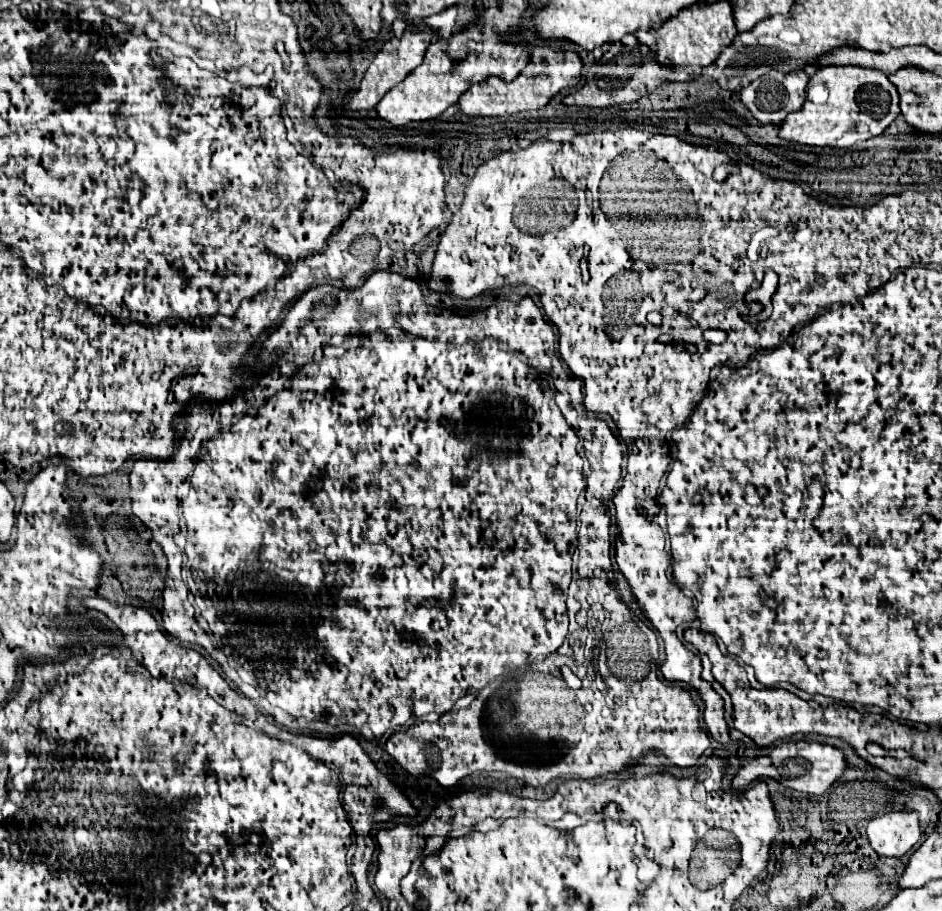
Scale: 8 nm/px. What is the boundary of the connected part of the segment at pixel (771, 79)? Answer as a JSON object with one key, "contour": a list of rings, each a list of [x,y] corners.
{"contour":[[[769,70],[765,76],[757,78],[749,86],[741,88],[741,100],[751,110],[751,114],[761,124],[781,124],[789,112],[795,112],[801,108],[805,100],[805,86],[809,82],[807,72],[793,70],[793,72],[781,72],[781,70]]]}

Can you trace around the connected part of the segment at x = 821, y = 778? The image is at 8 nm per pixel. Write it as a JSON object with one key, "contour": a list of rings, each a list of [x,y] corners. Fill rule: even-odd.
{"contour":[[[811,740],[783,742],[781,746],[771,748],[767,756],[759,756],[753,762],[745,764],[733,778],[733,788],[745,788],[759,778],[775,778],[787,788],[809,792],[809,794],[823,794],[843,776],[845,770],[847,770],[845,754],[831,744],[821,744],[821,742],[811,742]]]}

